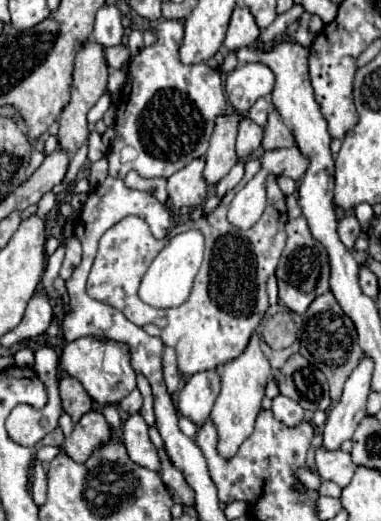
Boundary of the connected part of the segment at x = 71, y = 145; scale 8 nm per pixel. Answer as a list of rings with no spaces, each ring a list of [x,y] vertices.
[[[85,42],[75,56],[70,101],[59,116],[59,124],[61,124],[59,146],[65,148],[67,152],[73,154],[73,152],[77,152],[79,146],[83,146],[87,142],[89,136],[87,114],[99,100],[99,96],[105,92],[107,78],[109,78],[109,66],[107,66],[107,60],[105,60],[105,48],[97,42]]]

